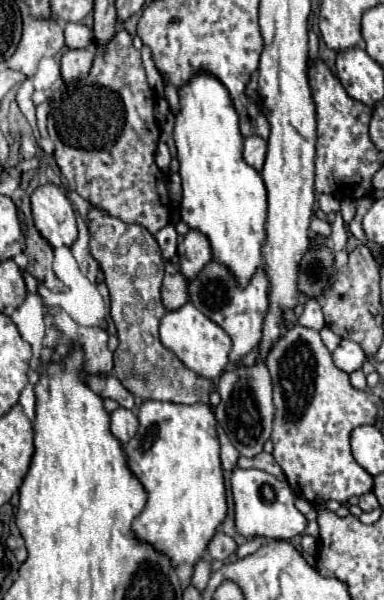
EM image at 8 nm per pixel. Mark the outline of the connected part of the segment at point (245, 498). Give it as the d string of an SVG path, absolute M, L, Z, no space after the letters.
M236 468L231 475L230 484L236 504L236 530L242 536L290 540L298 534L304 534L308 522L304 514L298 512L298 508L294 506L294 494L286 480L278 480L276 476L258 468Z

